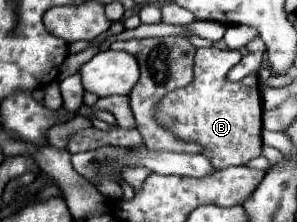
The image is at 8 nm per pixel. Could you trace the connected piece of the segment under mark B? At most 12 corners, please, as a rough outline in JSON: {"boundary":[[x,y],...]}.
{"boundary":[[196,51],[196,77],[158,121],[208,147],[216,169],[262,149],[256,75],[226,73],[240,51]]}

